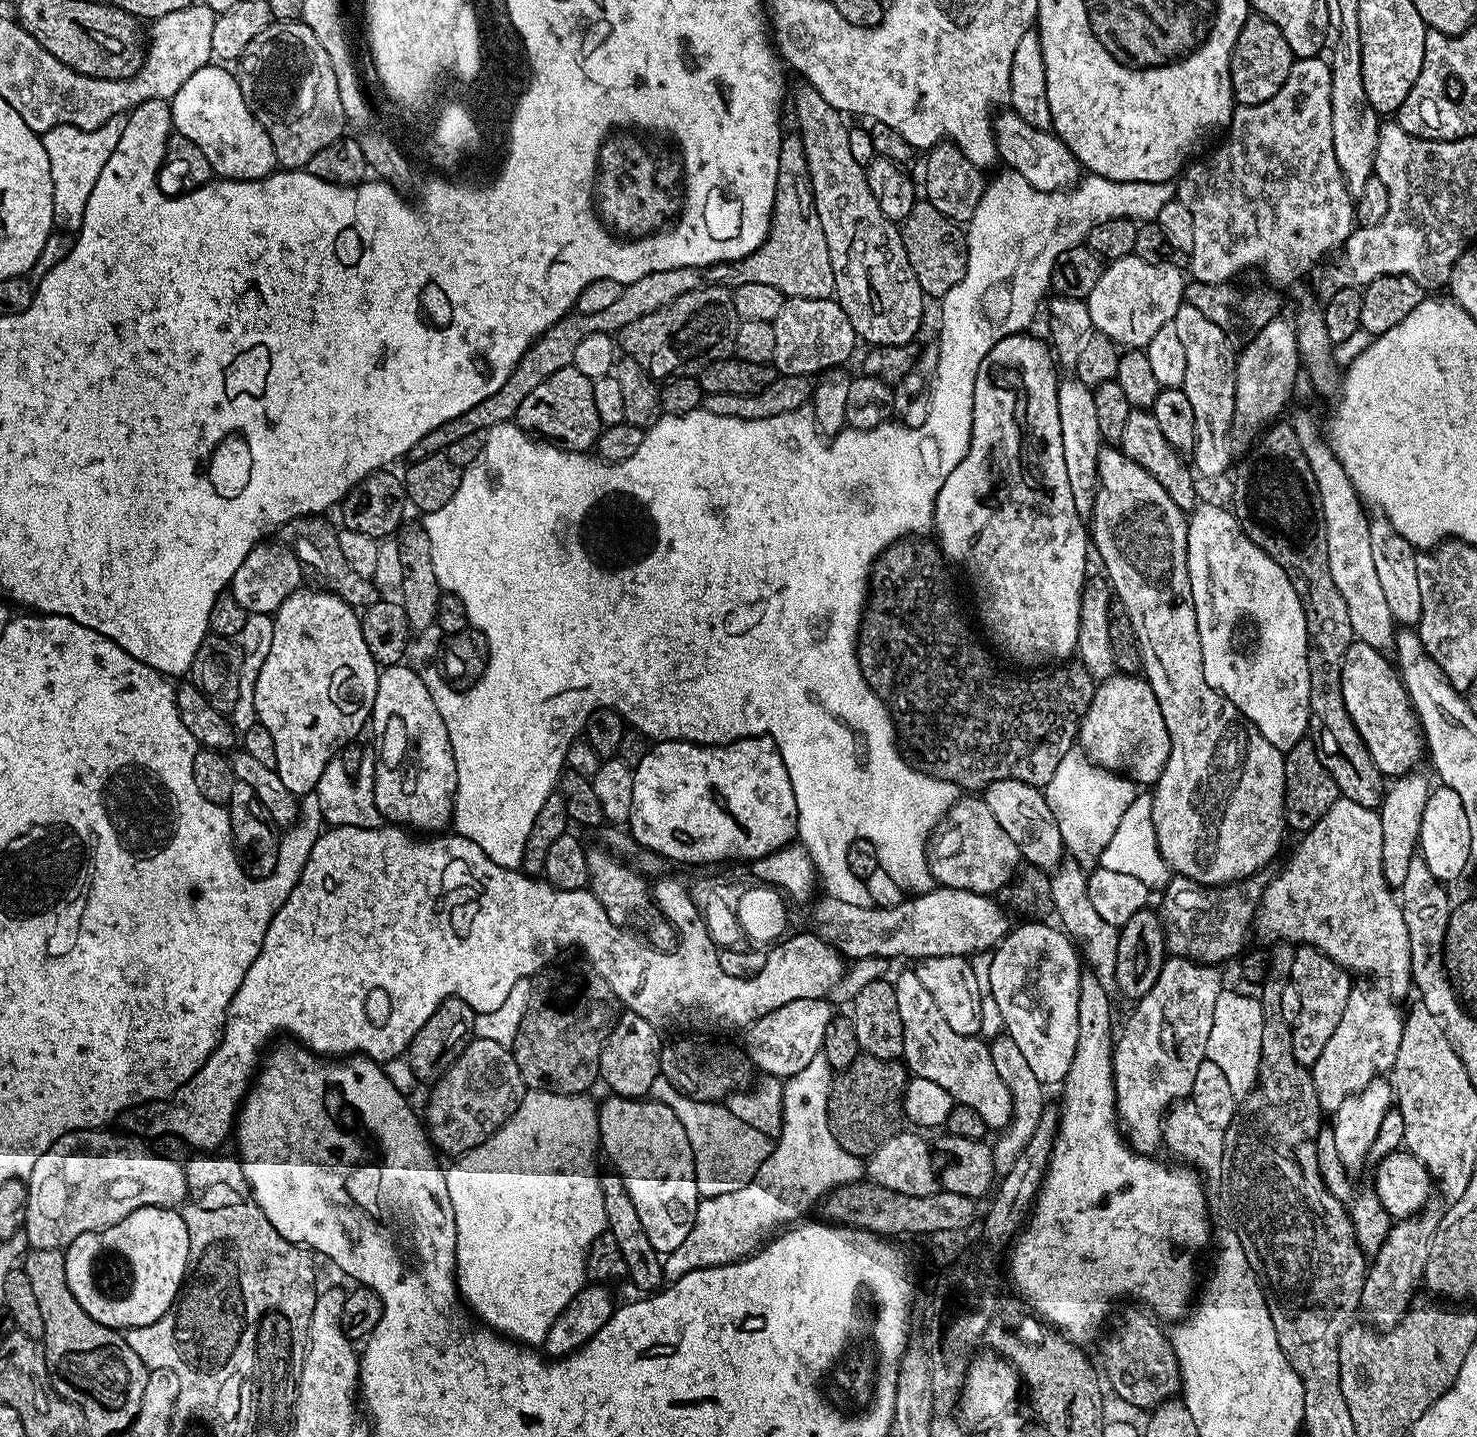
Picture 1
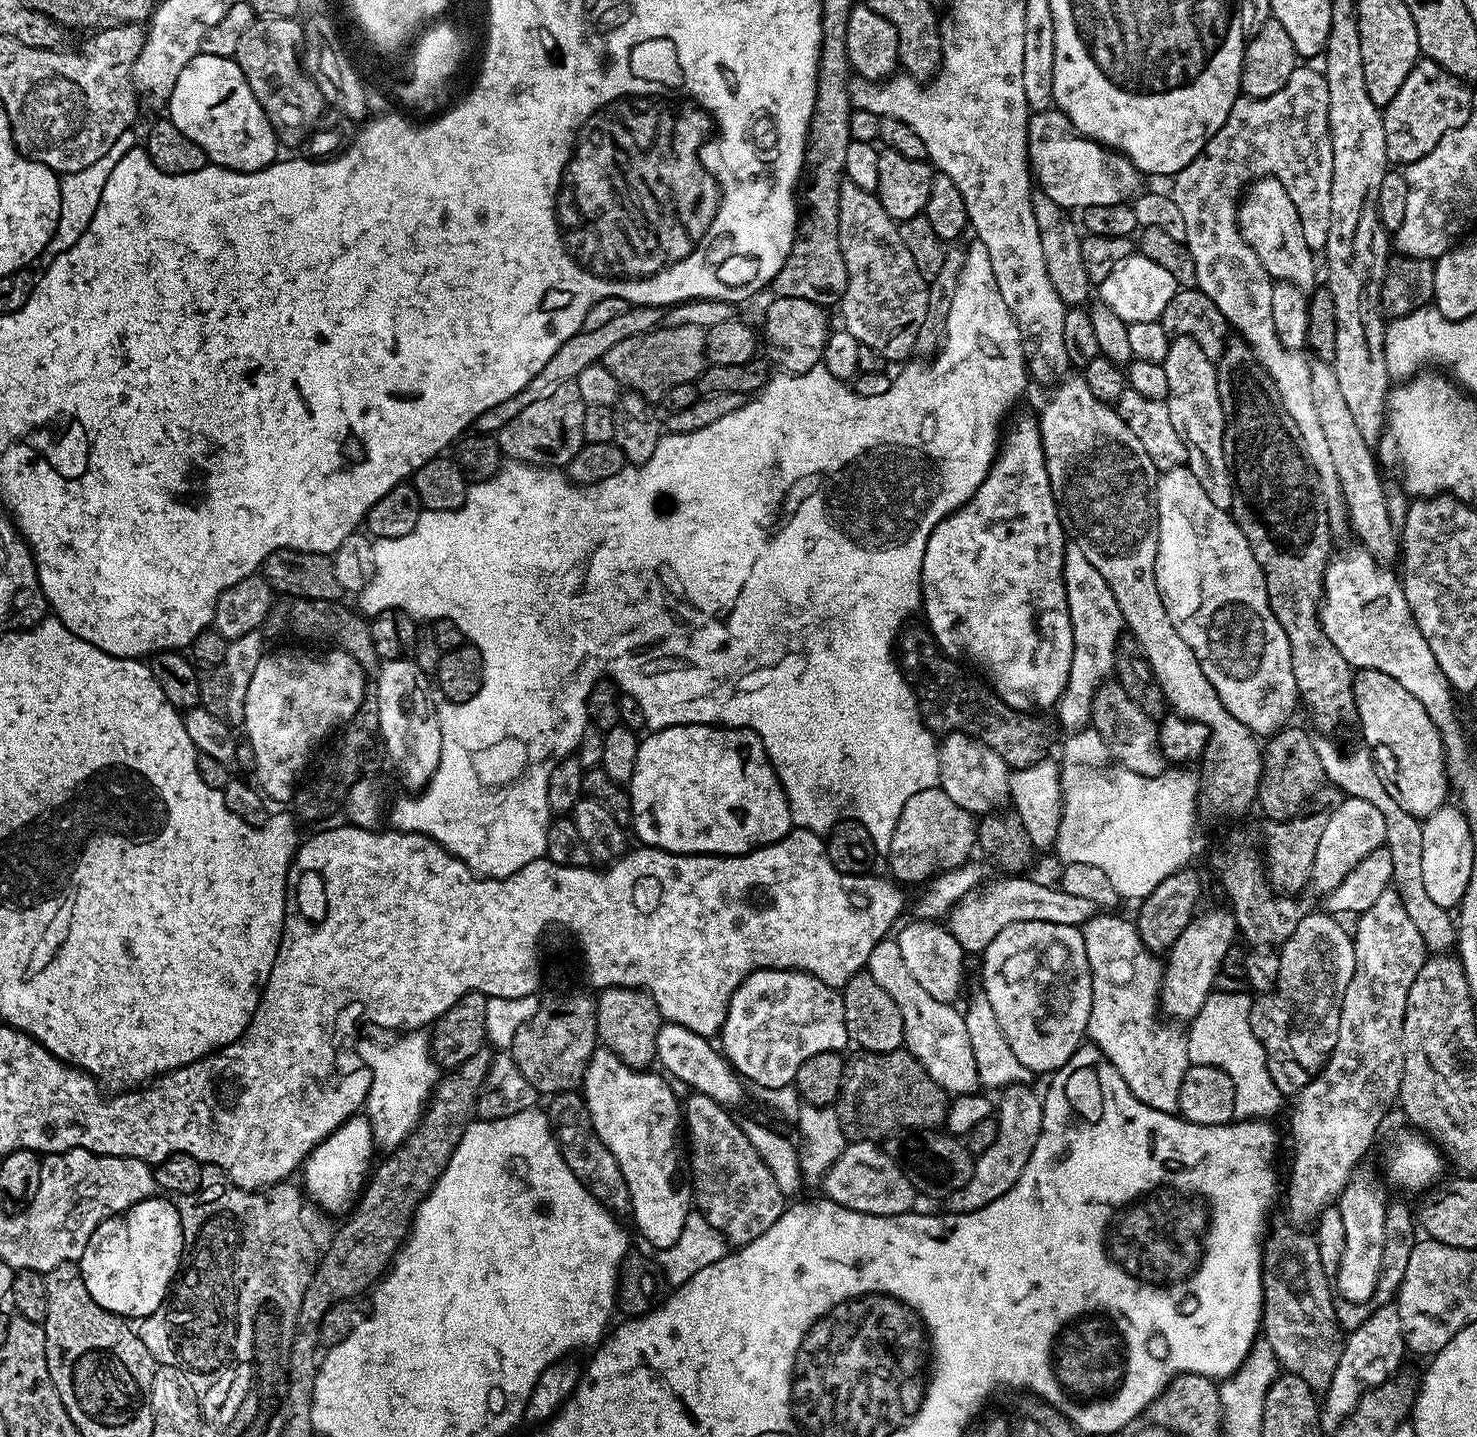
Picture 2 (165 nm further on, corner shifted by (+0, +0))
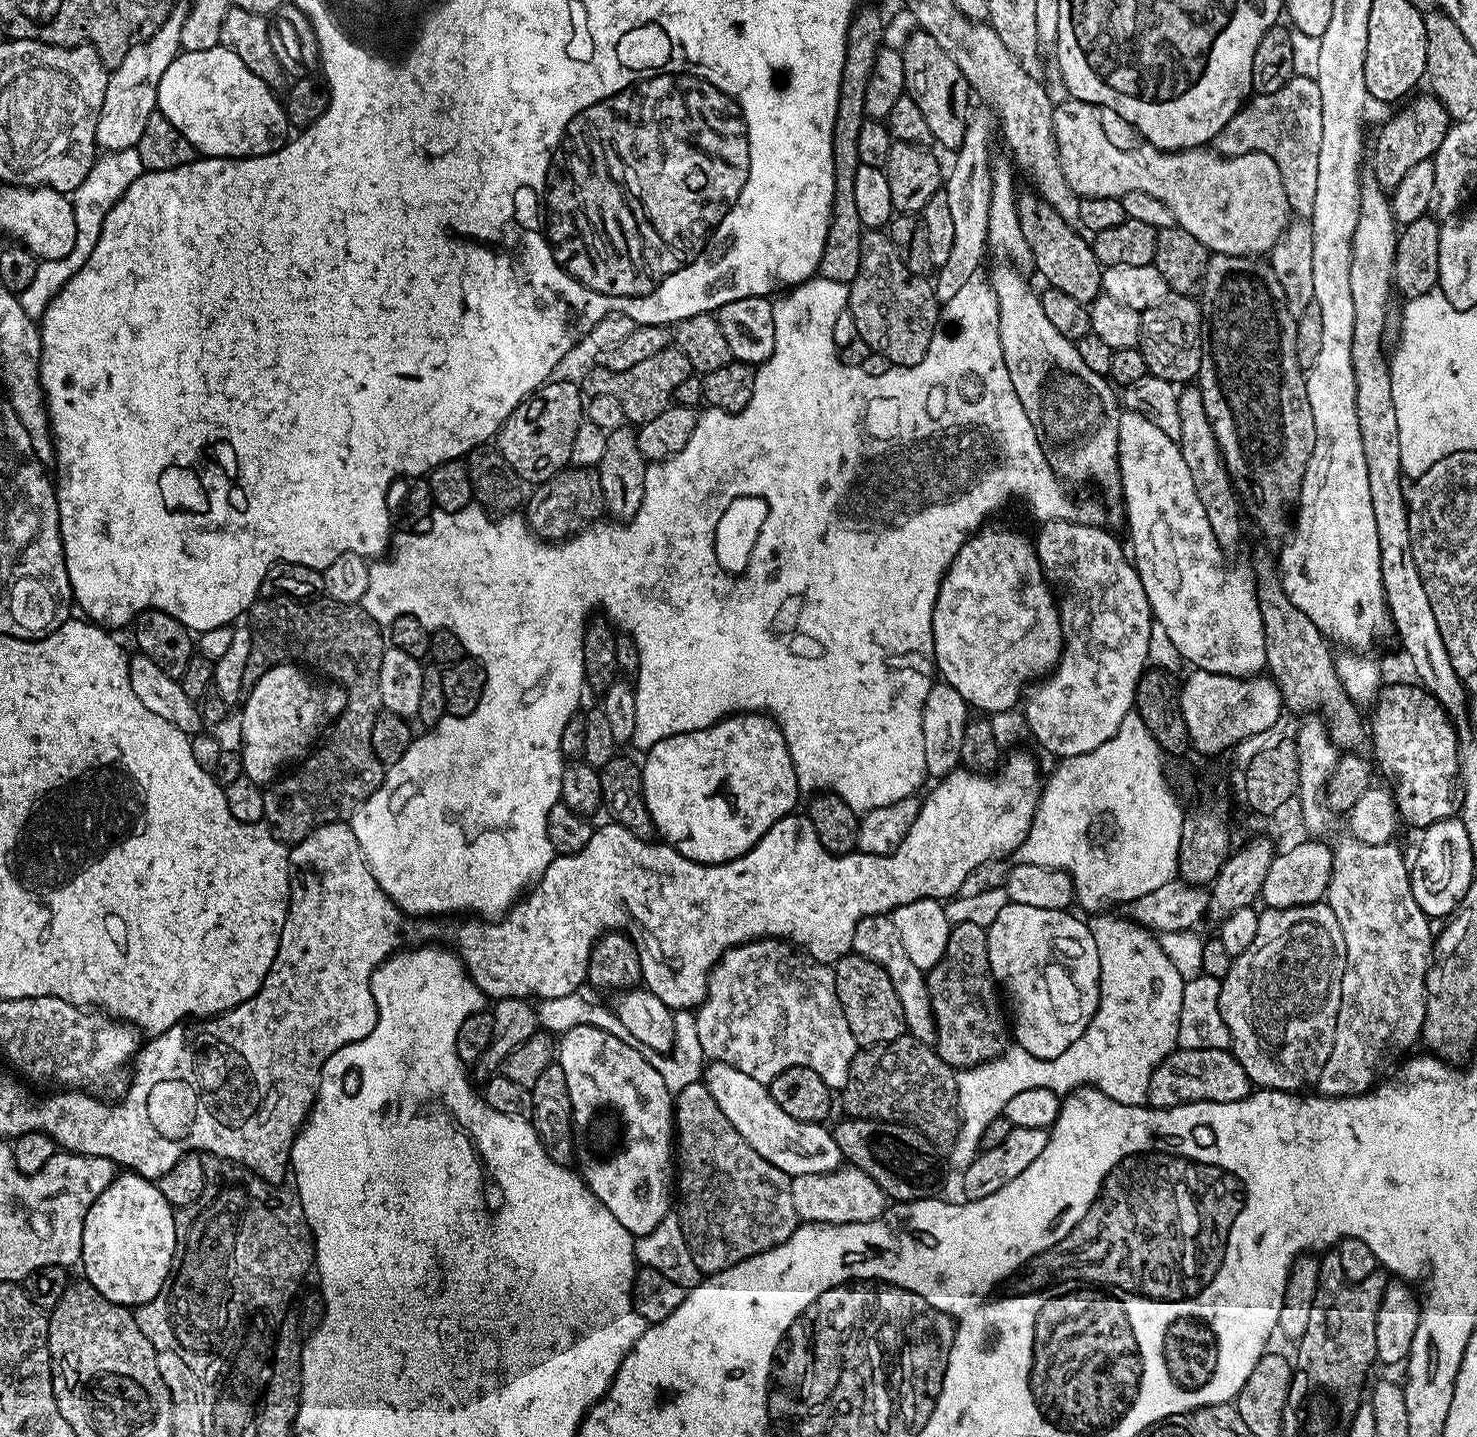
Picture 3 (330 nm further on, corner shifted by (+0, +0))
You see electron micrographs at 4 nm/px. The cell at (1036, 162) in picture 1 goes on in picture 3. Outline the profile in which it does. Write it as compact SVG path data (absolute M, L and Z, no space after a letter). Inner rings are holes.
M1064 98L1061 104L1059 101L1054 107L1054 138L1058 142L1058 158L1062 162L1062 174L1066 176L1066 182L1070 184L1070 190L1074 190L1077 196L1081 198L1086 196L1090 198L1110 198L1111 196L1119 198L1130 194L1134 190L1142 190L1142 194L1154 194L1154 198L1166 202L1166 206L1170 206L1170 210L1174 210L1174 218L1178 227L1182 230L1190 230L1190 234L1194 234L1194 238L1198 238L1198 242L1202 242L1202 246L1206 246L1209 253L1222 256L1268 254L1271 253L1272 247L1278 242L1278 238L1282 238L1282 234L1288 229L1290 223L1290 197L1286 194L1286 186L1282 186L1282 174L1278 170L1274 158L1270 158L1261 152L1247 152L1241 156L1221 156L1219 152L1209 150L1207 147L1185 148L1183 152L1163 152L1161 148L1155 148L1145 136L1141 136L1136 131L1134 126L1130 126L1130 122L1126 122L1114 110L1110 110L1106 106L1087 104L1081 100L1071 98Z

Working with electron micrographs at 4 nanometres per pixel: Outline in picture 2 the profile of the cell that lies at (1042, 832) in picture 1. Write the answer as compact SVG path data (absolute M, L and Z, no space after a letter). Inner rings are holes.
M950 732L939 741L940 782L938 787L959 808L973 814L991 813L1000 803L1009 799L1008 778L1010 766L990 746L967 732Z

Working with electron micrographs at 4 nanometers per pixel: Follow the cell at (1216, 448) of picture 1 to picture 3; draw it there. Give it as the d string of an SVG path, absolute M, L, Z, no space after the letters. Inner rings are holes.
M1186 386L1178 393L1178 412L1181 419L1182 434L1178 441L1183 461L1190 469L1190 478L1194 478L1194 490L1198 498L1202 501L1202 510L1206 510L1206 518L1210 518L1210 530L1214 530L1214 538L1218 538L1221 548L1231 550L1240 544L1240 516L1242 520L1242 505L1240 497L1236 495L1232 480L1228 476L1227 470L1223 466L1223 459L1220 454L1220 448L1217 446L1217 440L1213 437L1211 420L1205 412L1205 404L1202 402L1199 387Z

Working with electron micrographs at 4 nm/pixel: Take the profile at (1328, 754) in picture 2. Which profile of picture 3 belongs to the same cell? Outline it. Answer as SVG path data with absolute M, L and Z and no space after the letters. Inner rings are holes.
M1260 552L1250 561L1250 567L1256 578L1256 597L1258 598L1258 610L1262 614L1262 626L1264 627L1264 641L1266 642L1266 672L1272 681L1280 687L1280 693L1284 699L1284 707L1290 713L1308 712L1304 714L1319 714L1326 721L1328 735L1333 744L1340 750L1360 750L1366 744L1366 724L1360 721L1357 705L1340 684L1336 673L1336 662L1333 653L1330 654L1329 641L1320 633L1318 626L1286 598L1286 590L1280 585L1280 574L1277 561L1268 552Z

